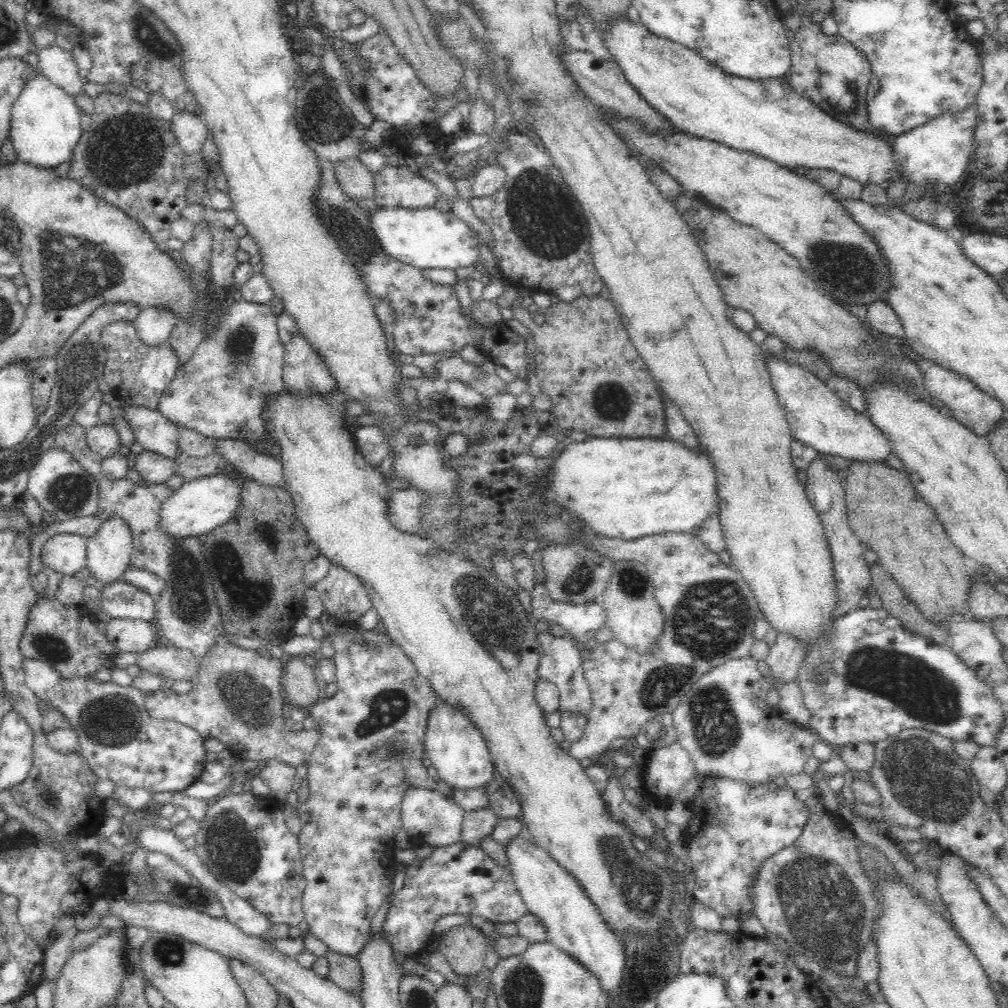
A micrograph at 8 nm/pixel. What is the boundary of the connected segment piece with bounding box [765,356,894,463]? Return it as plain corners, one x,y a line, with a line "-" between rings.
770,356
765,364
780,406
786,411
785,416
790,423
793,439
816,450
817,454
840,456
851,462
885,463
888,456
894,454
892,441
870,417
856,412
812,372
774,356

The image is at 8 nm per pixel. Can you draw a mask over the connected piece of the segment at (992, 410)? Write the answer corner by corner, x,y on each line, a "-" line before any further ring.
932,364
923,376
927,391
945,406
952,417
976,435
987,436
992,426
1002,420
1005,411
1003,404
992,395
985,394
968,377
938,364

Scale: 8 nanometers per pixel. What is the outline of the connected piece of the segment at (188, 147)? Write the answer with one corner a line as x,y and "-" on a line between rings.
178,111
170,123
185,154
199,153
209,133
205,122
194,113

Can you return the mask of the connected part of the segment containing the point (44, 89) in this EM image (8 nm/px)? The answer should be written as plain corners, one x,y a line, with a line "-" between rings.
40,73
28,79
16,99
9,131
16,158
34,166
54,169
71,160
74,147
83,133
80,127
82,113
75,105
75,98

